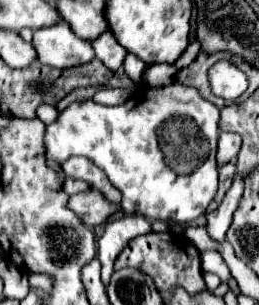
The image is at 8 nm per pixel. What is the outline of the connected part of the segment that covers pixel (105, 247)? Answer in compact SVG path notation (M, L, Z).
M123 215L105 225L105 233L99 239L99 261L101 261L101 279L107 283L113 271L113 263L127 243L143 233L149 233L151 225L139 215Z

